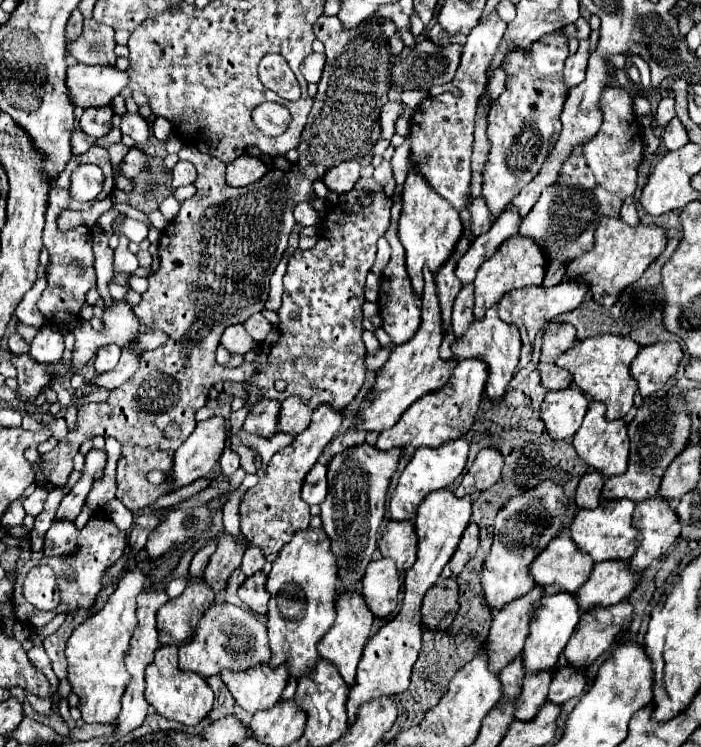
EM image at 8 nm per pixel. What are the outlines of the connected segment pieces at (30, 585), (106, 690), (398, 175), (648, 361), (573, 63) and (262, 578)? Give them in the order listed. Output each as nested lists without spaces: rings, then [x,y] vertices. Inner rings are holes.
[[[36,566],[24,580],[24,598],[38,610],[54,610],[60,602],[54,572],[48,566]]]
[[[138,568],[128,572],[104,608],[76,626],[66,642],[68,682],[72,684],[72,692],[78,696],[78,710],[82,712],[84,722],[112,724],[120,712],[120,698],[130,684],[124,658],[130,648],[130,638],[136,630],[136,596],[142,592],[146,580],[146,574]]]
[[[406,138],[406,142],[402,146],[396,148],[390,164],[392,164],[392,172],[394,172],[394,180],[396,184],[404,184],[410,168],[408,168],[408,156],[410,156],[410,138]]]
[[[676,342],[640,348],[638,356],[630,364],[632,378],[638,382],[638,394],[642,398],[650,398],[652,394],[660,392],[676,374],[682,356],[684,354],[680,350],[680,344]]]
[[[580,40],[578,52],[574,56],[568,56],[564,66],[564,86],[568,90],[584,80],[586,64],[588,64],[588,40]]]
[[[258,572],[250,578],[246,578],[246,582],[240,586],[238,596],[242,602],[246,602],[256,614],[266,614],[268,612],[268,590],[266,590],[266,574]]]

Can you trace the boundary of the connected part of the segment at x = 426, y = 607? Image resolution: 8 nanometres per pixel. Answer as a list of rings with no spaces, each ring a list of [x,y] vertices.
[[[438,582],[422,602],[422,624],[430,630],[446,630],[458,612],[458,584]]]

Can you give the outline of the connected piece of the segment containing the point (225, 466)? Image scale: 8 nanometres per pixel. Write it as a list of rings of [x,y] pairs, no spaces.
[[[226,448],[224,454],[222,454],[222,458],[220,458],[220,468],[222,468],[222,474],[224,476],[234,474],[240,468],[240,456],[238,454],[232,454],[232,450]]]

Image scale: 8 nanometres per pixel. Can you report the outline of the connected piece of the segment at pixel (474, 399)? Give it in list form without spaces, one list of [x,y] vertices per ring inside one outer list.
[[[480,360],[458,362],[456,368],[452,370],[448,384],[442,390],[422,396],[416,404],[412,404],[412,408],[408,408],[408,412],[404,412],[404,416],[400,416],[400,420],[398,420],[398,424],[394,424],[394,428],[380,432],[374,448],[378,448],[378,450],[406,448],[406,446],[438,448],[444,442],[462,438],[474,424],[474,416],[480,406],[486,378],[488,378],[488,368],[484,362],[480,362]]]

